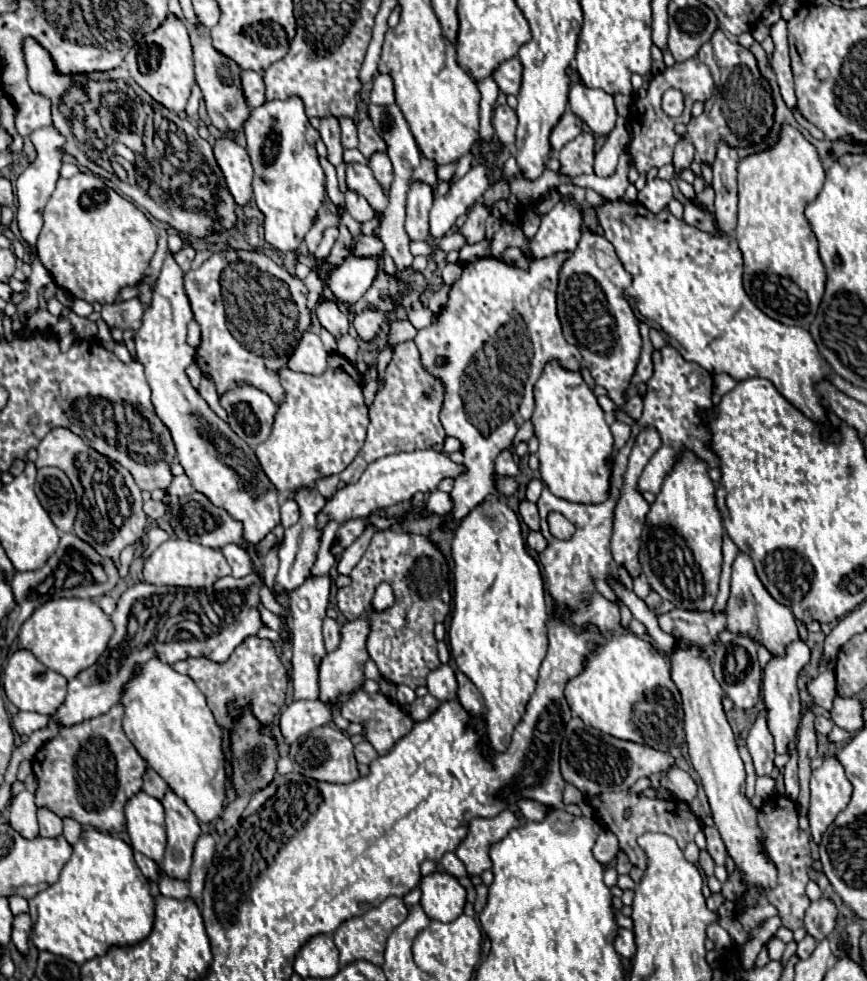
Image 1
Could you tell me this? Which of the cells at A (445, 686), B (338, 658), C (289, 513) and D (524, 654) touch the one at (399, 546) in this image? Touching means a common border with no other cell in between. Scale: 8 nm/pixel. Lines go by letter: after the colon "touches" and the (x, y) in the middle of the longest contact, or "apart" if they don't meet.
A: touches (429, 672)
B: touches (369, 631)
C: apart
D: touches (451, 605)

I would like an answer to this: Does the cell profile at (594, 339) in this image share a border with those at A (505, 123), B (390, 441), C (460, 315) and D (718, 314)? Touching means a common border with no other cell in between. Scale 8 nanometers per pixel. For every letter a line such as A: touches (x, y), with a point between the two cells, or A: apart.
A: apart
B: apart
C: touches (559, 318)
D: touches (618, 258)

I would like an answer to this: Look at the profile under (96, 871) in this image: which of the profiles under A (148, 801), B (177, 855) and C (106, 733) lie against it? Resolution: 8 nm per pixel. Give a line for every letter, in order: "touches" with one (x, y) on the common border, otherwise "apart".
A: touches (130, 844)
B: apart
C: touches (105, 832)

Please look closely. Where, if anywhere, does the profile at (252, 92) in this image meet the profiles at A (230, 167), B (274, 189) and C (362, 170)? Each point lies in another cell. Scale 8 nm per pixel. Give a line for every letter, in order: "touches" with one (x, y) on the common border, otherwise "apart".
A: apart
B: touches (259, 106)
C: apart

